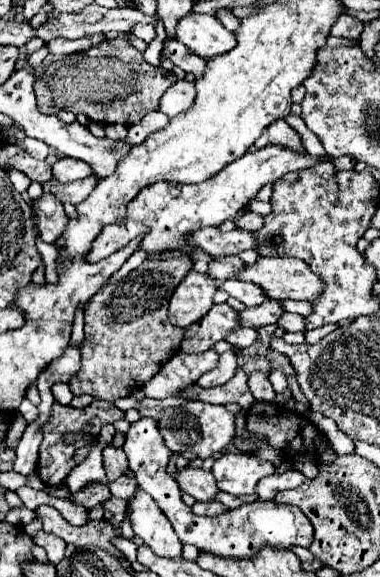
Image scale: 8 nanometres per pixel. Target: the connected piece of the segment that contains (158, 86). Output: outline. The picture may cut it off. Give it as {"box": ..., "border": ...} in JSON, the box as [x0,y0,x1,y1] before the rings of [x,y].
{"box":[35,37,177,125],"border":[[[125,37],[105,39],[91,49],[61,57],[45,67],[35,83],[37,109],[45,115],[57,115],[59,111],[83,113],[89,121],[97,123],[121,123],[133,125],[147,111],[159,107],[161,95],[177,81],[171,71],[157,69],[145,63],[143,53],[137,51]]]}

